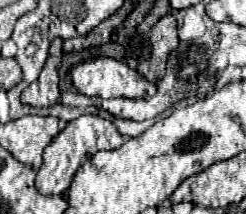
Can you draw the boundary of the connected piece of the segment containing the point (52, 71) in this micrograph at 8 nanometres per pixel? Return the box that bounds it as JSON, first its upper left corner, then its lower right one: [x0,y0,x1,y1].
[21,38,61,106]

